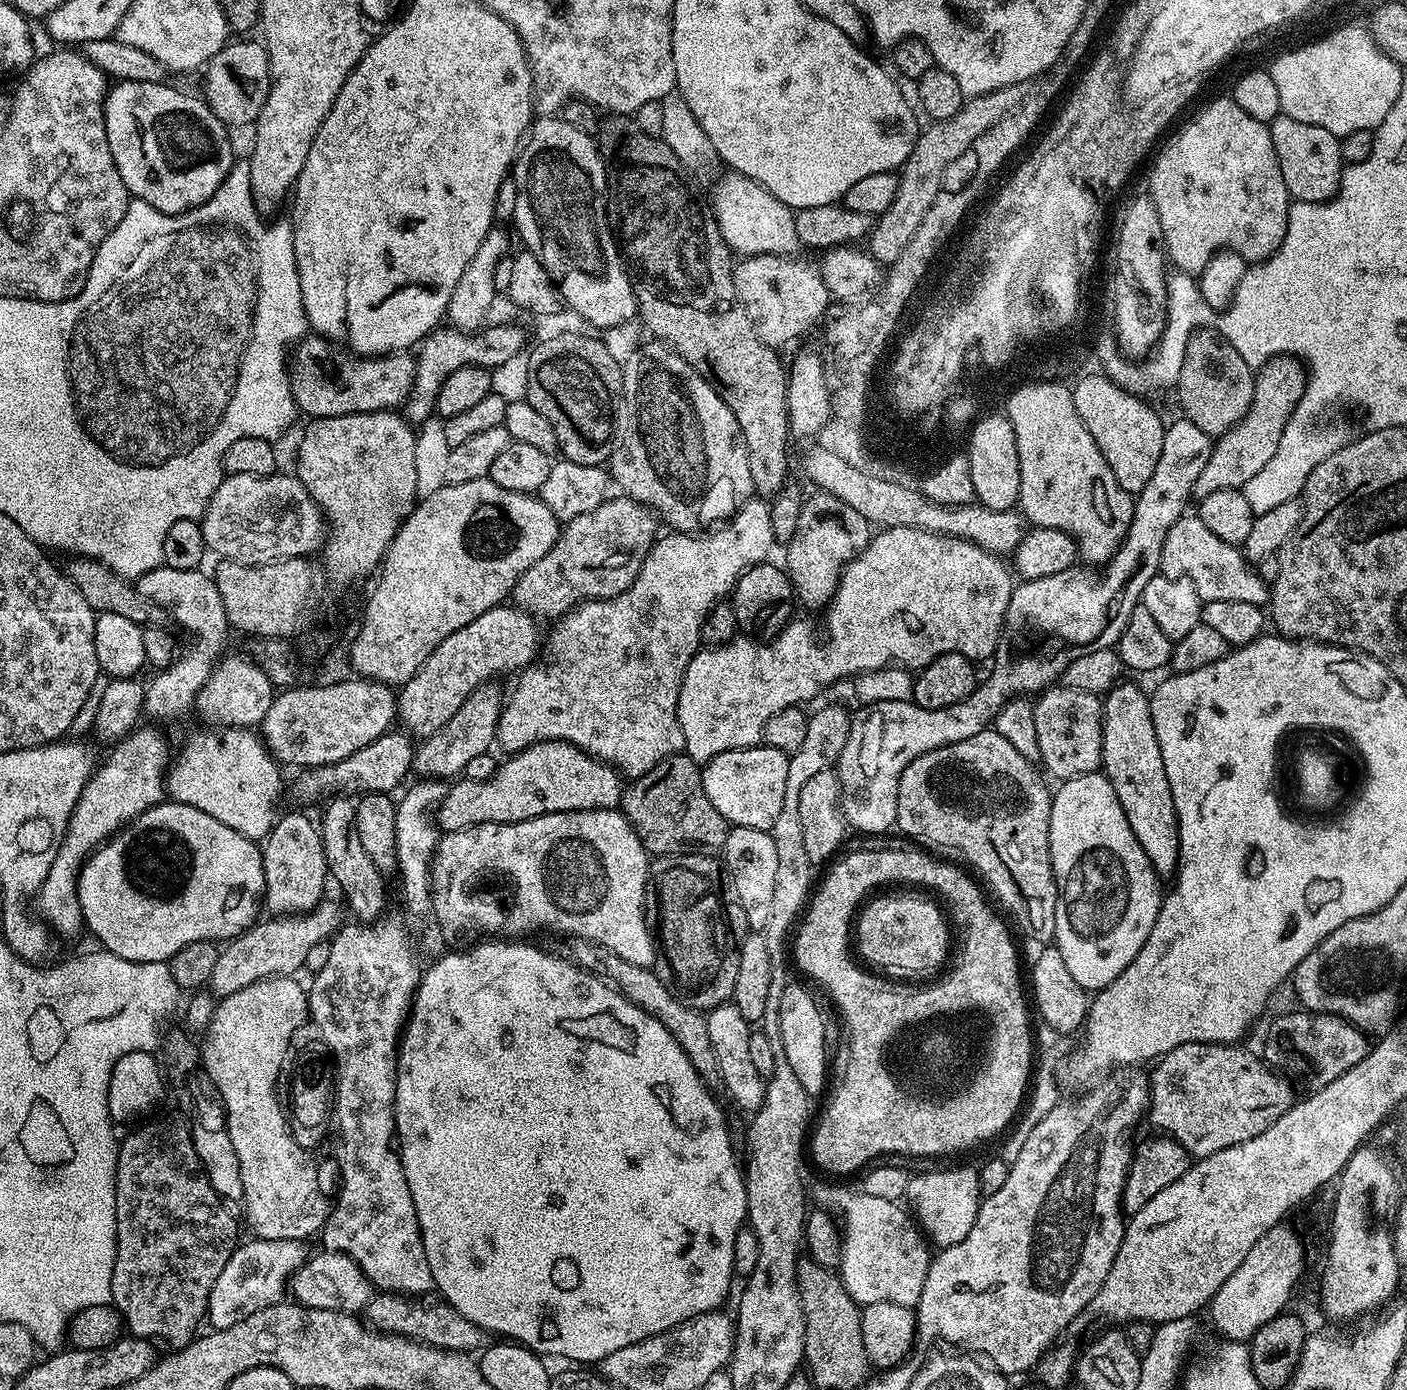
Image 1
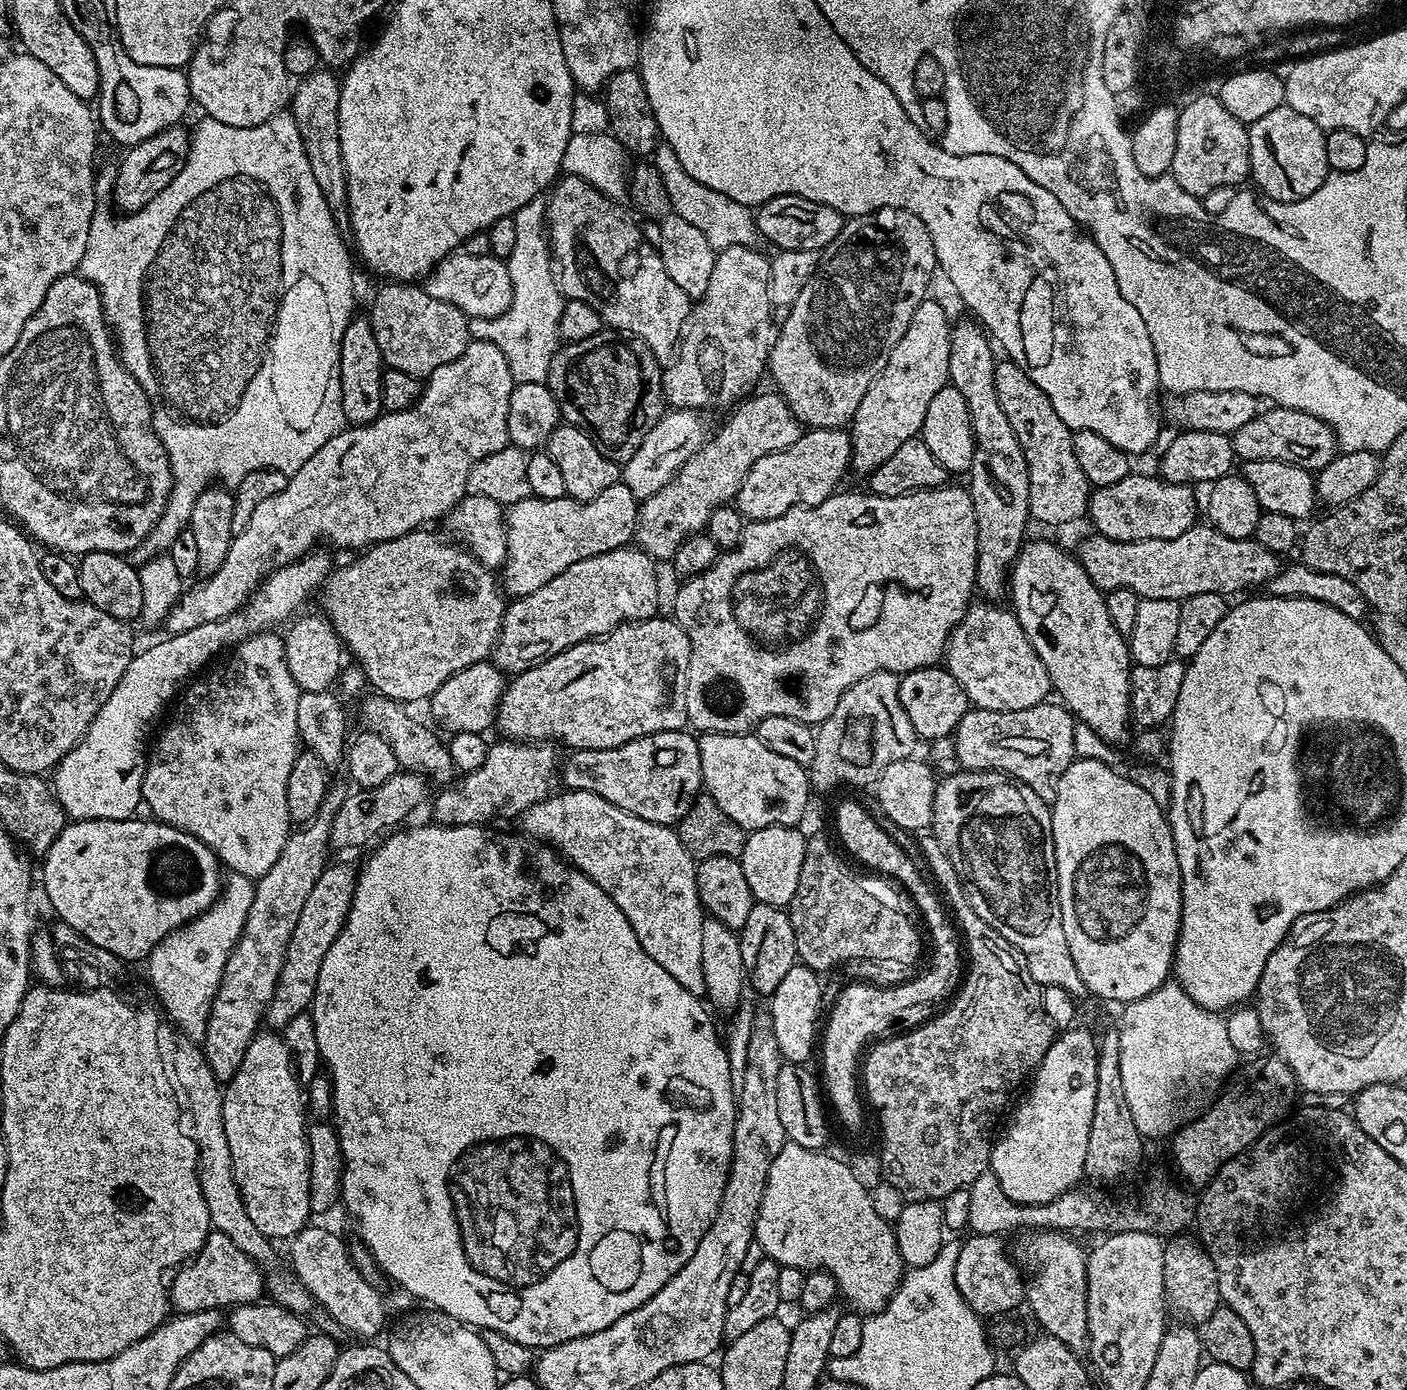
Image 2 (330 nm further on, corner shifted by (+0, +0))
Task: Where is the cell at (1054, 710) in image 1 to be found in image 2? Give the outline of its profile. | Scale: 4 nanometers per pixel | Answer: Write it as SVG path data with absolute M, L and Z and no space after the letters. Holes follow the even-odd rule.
M1045 702L1017 712L991 712L972 708L958 722L954 733L956 760L969 772L995 770L1005 773L1021 784L1030 786L1038 798L1056 799L1058 778L1077 759L1074 750L1074 730L1077 721L1059 702Z

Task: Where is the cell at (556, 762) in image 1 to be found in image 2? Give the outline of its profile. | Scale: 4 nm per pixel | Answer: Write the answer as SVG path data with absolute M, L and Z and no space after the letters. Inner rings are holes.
M691 731L655 732L637 740L626 742L617 748L606 750L573 751L572 757L562 764L562 784L565 789L574 792L589 792L606 798L614 806L634 814L638 818L646 818L646 822L679 825L681 818L690 810L697 796L702 792L700 778L700 742Z

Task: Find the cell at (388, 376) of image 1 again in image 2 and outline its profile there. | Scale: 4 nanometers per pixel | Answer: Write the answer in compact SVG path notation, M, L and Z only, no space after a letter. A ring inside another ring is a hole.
M384 282L381 285L372 300L370 319L378 350L388 368L402 370L402 374L427 378L434 370L438 370L438 366L454 362L462 354L462 350L466 350L470 339L470 318L462 310L458 310L458 306L450 302L438 302L438 298L430 298L430 294L426 294L426 290L416 282Z

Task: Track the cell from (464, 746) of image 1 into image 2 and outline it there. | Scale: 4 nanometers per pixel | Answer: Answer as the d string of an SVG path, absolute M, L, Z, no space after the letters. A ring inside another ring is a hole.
M332 862L325 867L318 882L314 882L314 890L310 890L306 903L302 905L302 914L298 914L298 926L294 926L294 934L290 934L290 946L286 946L278 986L274 990L274 998L270 998L268 1003L266 1024L269 1029L283 1030L295 1015L303 1013L311 1005L318 970L322 970L322 958L326 958L326 950L334 946L334 938L338 938L348 917L357 875L355 867Z

